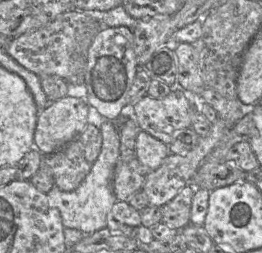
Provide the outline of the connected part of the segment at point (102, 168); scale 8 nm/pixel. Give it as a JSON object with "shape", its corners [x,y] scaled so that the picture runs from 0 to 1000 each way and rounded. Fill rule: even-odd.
{"shape":[[[405,478],[378,514],[389,534],[382,609],[298,743],[248,759],[206,735],[176,763],[187,806],[225,830],[240,893],[294,905],[324,929],[408,901],[408,850],[447,798],[431,759],[431,692],[458,621],[458,482]]]}

